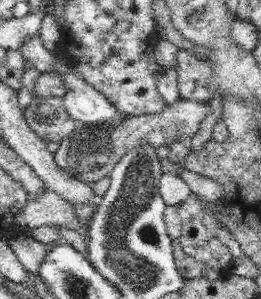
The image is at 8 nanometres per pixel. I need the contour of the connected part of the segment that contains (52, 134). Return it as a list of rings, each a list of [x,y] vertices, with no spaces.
[[[32,97],[24,118],[42,141],[59,144],[75,131],[77,124],[69,117],[63,97]]]

